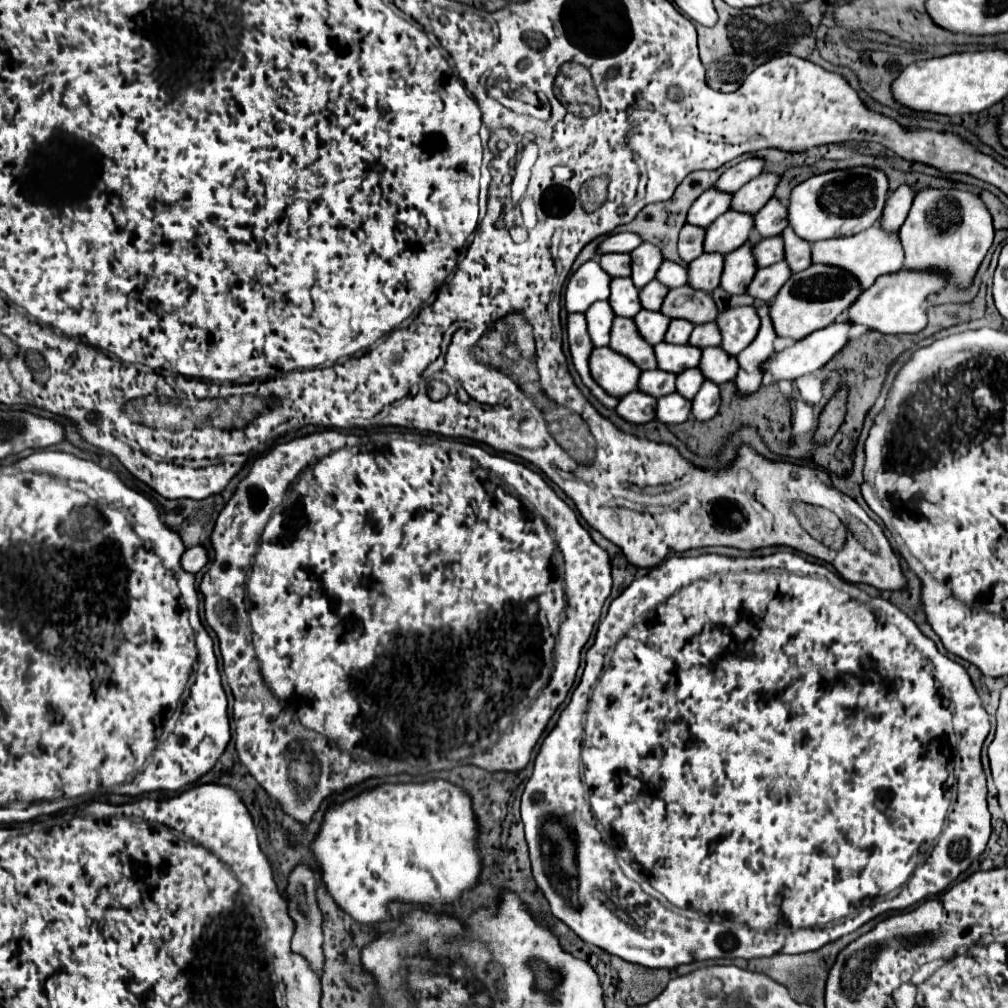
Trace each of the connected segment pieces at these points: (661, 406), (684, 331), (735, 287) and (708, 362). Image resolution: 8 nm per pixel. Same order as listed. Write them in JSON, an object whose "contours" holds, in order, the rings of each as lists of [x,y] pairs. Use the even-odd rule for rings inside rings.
{"contours":[[[[679,392],[659,398],[657,420],[663,424],[679,424],[691,414],[691,400],[683,398]]],[[[675,318],[675,320],[671,320],[665,338],[667,338],[667,342],[673,342],[673,344],[685,344],[689,340],[691,332],[693,332],[693,324],[689,320]]],[[[749,240],[747,244],[743,244],[743,248],[737,248],[735,252],[729,252],[725,256],[721,286],[729,294],[743,294],[747,292],[747,286],[751,284],[755,272],[757,264],[753,256],[753,242]]],[[[721,346],[705,348],[699,368],[701,368],[703,376],[707,380],[715,380],[715,384],[723,384],[727,380],[733,380],[735,372],[739,372],[739,364],[737,364],[735,356],[727,354]]]]}

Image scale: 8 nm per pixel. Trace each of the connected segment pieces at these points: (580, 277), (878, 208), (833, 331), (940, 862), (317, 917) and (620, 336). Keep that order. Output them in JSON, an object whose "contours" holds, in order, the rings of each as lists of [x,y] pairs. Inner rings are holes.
{"contours":[[[[585,262],[573,276],[569,278],[565,290],[565,306],[567,312],[587,312],[587,308],[597,300],[609,298],[609,282],[611,276],[603,272],[599,262]]],[[[855,166],[847,170],[823,172],[793,188],[789,200],[789,226],[793,226],[793,230],[809,242],[835,236],[853,236],[873,226],[879,216],[883,216],[887,196],[889,180],[879,168]]],[[[839,320],[839,322],[833,322],[833,324],[829,324],[827,328],[821,328],[821,330],[813,332],[813,334],[809,334],[807,338],[797,340],[793,346],[777,352],[777,354],[773,356],[773,360],[769,360],[767,364],[763,364],[763,370],[769,372],[775,382],[795,380],[795,378],[801,378],[801,376],[805,376],[805,374],[811,374],[811,372],[819,370],[821,366],[825,366],[827,360],[847,344],[847,336],[849,336],[849,330],[851,330],[851,328],[853,328],[853,324],[847,322],[847,320],[843,320],[843,322],[841,322],[841,320]]],[[[795,552],[735,558],[721,554],[671,556],[639,580],[633,580],[631,586],[611,602],[607,616],[599,622],[595,642],[585,654],[581,682],[573,690],[573,698],[561,712],[557,726],[541,744],[533,774],[521,798],[521,816],[533,864],[533,878],[549,900],[553,916],[563,920],[581,940],[647,968],[675,968],[691,960],[709,958],[757,958],[777,952],[811,952],[857,930],[883,912],[905,910],[943,892],[971,866],[975,858],[979,858],[991,834],[986,775],[981,766],[981,746],[987,734],[989,716],[965,668],[943,656],[935,642],[927,638],[897,606],[857,590],[825,564],[809,562]],[[947,714],[955,714],[955,730],[953,724],[945,722],[949,718]],[[911,766],[915,768],[911,774],[913,782],[909,780],[911,776],[905,774],[905,768]],[[597,822],[601,822],[611,834],[621,856],[625,860],[635,860],[657,892],[675,906],[707,914],[709,920],[689,920],[665,912],[665,918],[645,918],[645,924],[637,928],[615,916],[599,898],[599,884],[605,884],[607,878],[615,878],[615,852],[603,840]],[[569,834],[577,844],[577,886],[565,896],[565,846],[569,844]]],[[[297,866],[289,876],[289,912],[291,918],[297,924],[293,948],[295,952],[307,956],[311,966],[317,974],[321,974],[323,966],[323,934],[321,934],[321,922],[323,916],[319,912],[319,906],[315,902],[315,874],[307,866]]],[[[617,316],[617,318],[613,320],[609,346],[615,348],[615,352],[623,352],[623,356],[635,360],[635,364],[639,364],[641,370],[653,370],[653,368],[657,368],[655,350],[653,350],[653,346],[639,334],[637,324],[635,324],[633,318]]]]}

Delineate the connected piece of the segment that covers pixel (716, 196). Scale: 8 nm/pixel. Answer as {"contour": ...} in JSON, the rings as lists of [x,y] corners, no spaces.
{"contour":[[[711,186],[699,196],[699,200],[695,200],[695,204],[687,214],[687,222],[707,228],[717,216],[721,216],[731,208],[731,200],[733,200],[733,194],[721,192],[715,186]]]}

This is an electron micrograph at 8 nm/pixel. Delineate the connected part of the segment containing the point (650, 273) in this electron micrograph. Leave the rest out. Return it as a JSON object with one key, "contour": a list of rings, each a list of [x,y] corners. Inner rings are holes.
{"contour":[[[643,242],[639,248],[635,248],[631,252],[631,266],[633,266],[633,274],[631,280],[637,288],[643,288],[647,282],[651,282],[659,270],[659,266],[663,264],[663,254],[655,244]]]}

